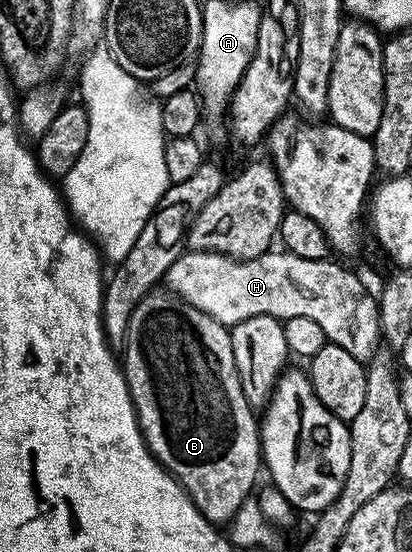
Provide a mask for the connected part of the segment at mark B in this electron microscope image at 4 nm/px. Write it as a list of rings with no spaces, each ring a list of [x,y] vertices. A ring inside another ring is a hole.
[[[155,290],[149,292],[132,312],[125,348],[126,384],[150,455],[157,458],[211,524],[222,526],[222,523],[233,521],[242,503],[251,499],[254,483],[258,480],[258,468],[260,472],[264,461],[260,420],[248,398],[244,398],[227,325],[196,310],[196,306],[169,290]]]

